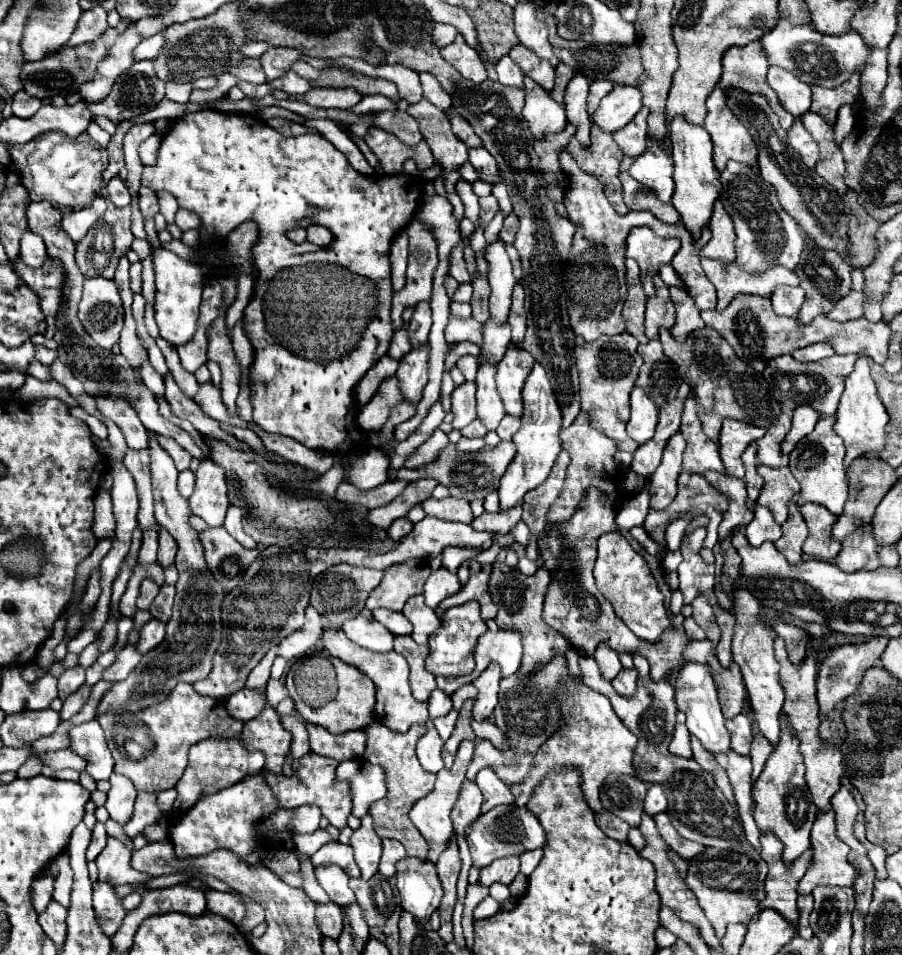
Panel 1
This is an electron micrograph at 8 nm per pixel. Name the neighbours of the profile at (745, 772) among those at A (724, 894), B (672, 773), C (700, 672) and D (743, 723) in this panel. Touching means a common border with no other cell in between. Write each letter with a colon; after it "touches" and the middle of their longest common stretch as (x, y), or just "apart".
A: touches (750, 844)
B: touches (739, 821)
C: touches (723, 753)
D: touches (739, 753)

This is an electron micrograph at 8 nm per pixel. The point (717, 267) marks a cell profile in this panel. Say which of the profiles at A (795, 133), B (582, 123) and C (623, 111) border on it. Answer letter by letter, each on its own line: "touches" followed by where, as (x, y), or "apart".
A: apart
B: apart
C: apart

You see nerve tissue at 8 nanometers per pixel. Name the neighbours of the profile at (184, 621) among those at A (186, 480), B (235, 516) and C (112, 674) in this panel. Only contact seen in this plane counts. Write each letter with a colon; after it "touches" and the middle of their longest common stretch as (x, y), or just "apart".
A: touches (177, 488)
B: touches (226, 530)
C: touches (131, 671)

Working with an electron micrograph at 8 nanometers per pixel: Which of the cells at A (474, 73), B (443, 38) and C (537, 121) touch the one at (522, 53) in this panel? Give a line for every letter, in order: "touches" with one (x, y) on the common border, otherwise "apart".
A: apart
B: apart
C: touches (537, 83)

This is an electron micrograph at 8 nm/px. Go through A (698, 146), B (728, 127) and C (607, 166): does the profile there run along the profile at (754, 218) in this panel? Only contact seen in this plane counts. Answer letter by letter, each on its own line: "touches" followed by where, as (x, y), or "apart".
A: touches (721, 185)
B: touches (738, 161)
C: apart

